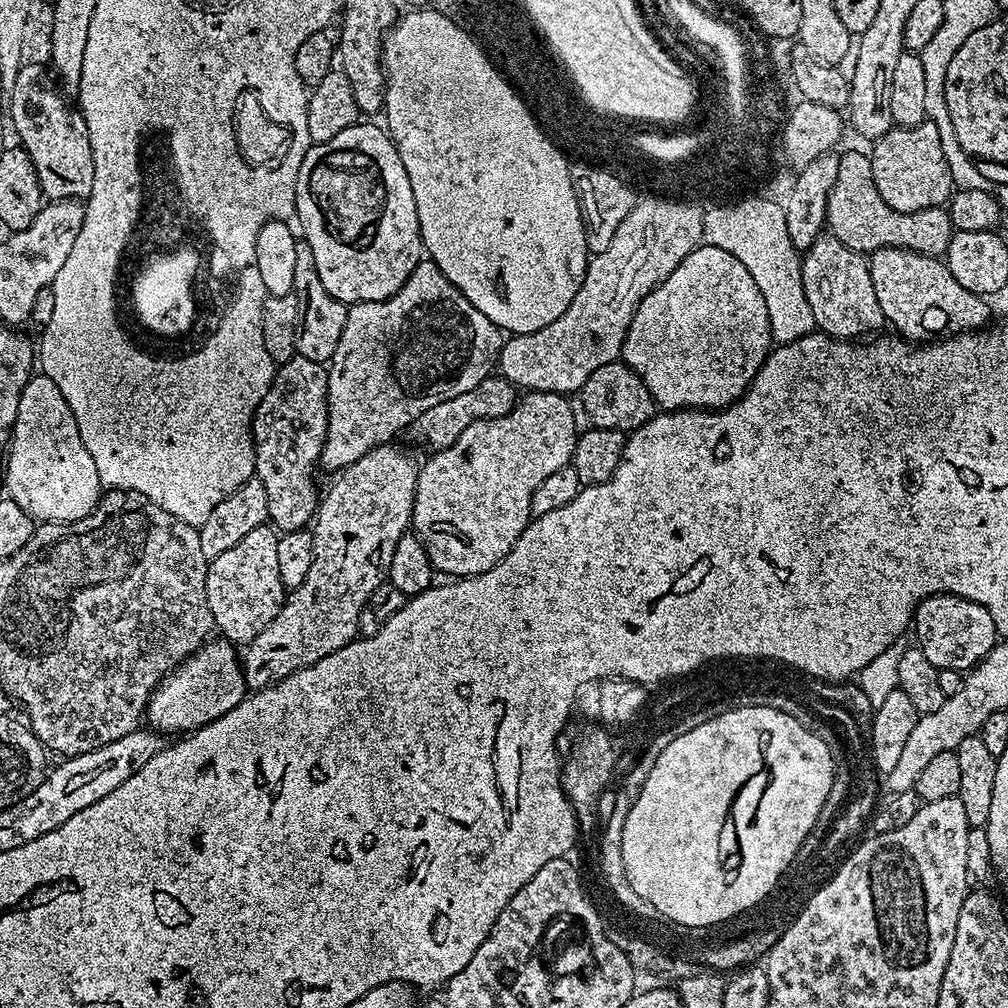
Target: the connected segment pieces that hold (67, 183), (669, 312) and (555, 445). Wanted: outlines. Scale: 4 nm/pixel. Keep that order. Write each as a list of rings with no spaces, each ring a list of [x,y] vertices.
[[[28,63],[20,65],[14,86],[10,89],[12,101],[8,104],[16,136],[20,139],[17,140],[19,147],[30,154],[40,188],[49,201],[83,201],[94,186],[94,150],[90,148],[90,130],[86,130],[79,107],[68,105],[69,97],[62,91],[53,73],[40,64]]]
[[[701,243],[634,310],[622,349],[623,363],[629,364],[646,382],[657,409],[698,408],[719,410],[739,400],[773,347],[766,298],[758,290],[750,270],[718,246]]]
[[[528,392],[525,397],[525,400],[523,397],[519,402],[513,404],[512,412],[502,418],[497,420],[479,420],[470,426],[466,426],[466,430],[462,430],[462,434],[458,434],[458,442],[454,442],[454,446],[446,446],[446,450],[441,452],[433,451],[431,453],[432,457],[420,464],[418,490],[414,498],[414,510],[412,511],[410,528],[426,546],[426,552],[430,554],[433,569],[437,573],[445,572],[448,575],[445,577],[463,578],[466,576],[477,576],[494,566],[498,566],[498,562],[502,562],[502,558],[506,558],[506,554],[510,554],[510,550],[514,550],[514,542],[518,542],[522,530],[526,530],[528,521],[533,519],[532,511],[530,510],[530,498],[534,498],[534,490],[538,490],[540,483],[548,475],[554,474],[554,470],[562,470],[569,467],[572,463],[572,455],[576,449],[578,433],[574,426],[574,417],[571,414],[569,397],[559,392]]]

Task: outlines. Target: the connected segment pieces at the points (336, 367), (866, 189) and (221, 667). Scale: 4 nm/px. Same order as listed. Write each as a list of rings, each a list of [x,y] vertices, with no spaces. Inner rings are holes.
[[[430,258],[421,259],[420,265],[414,270],[414,274],[410,274],[402,290],[398,290],[398,294],[378,302],[351,305],[346,326],[342,330],[342,338],[338,342],[338,350],[332,356],[328,368],[328,438],[320,455],[320,464],[323,467],[342,470],[358,462],[362,454],[374,450],[379,444],[389,443],[399,432],[401,435],[408,425],[414,423],[420,414],[430,409],[430,406],[435,406],[438,402],[446,402],[446,398],[454,398],[457,394],[466,394],[466,390],[474,390],[474,386],[478,386],[478,382],[482,382],[497,367],[505,339],[505,333],[501,328],[494,322],[490,322],[490,318],[486,318],[486,314],[482,314],[478,306],[469,302],[462,294],[462,290],[458,290],[458,286],[454,286],[454,282],[450,282],[450,278],[446,278],[446,274]]]
[[[848,152],[840,156],[840,169],[829,192],[825,214],[827,231],[836,236],[838,242],[861,254],[871,254],[879,248],[909,248],[940,258],[947,253],[954,231],[943,207],[903,212],[894,210],[894,206],[886,206],[882,194],[878,194],[878,186],[874,186],[872,161],[860,152]]]
[[[212,638],[197,648],[192,655],[186,657],[174,671],[163,676],[160,684],[152,691],[152,697],[148,700],[146,720],[147,723],[152,723],[149,725],[161,734],[169,734],[168,732],[187,734],[214,722],[214,718],[226,714],[226,710],[234,710],[234,706],[238,706],[238,702],[242,702],[245,695],[244,670],[241,657],[238,655],[237,645],[223,638]]]

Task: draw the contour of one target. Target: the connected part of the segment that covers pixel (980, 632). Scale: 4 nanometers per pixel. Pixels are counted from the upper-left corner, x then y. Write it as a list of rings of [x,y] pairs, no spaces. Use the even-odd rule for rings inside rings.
[[[937,592],[928,596],[916,608],[914,617],[915,643],[934,662],[936,668],[949,668],[967,673],[980,661],[987,658],[990,650],[998,643],[994,618],[978,602],[970,602],[951,592]]]

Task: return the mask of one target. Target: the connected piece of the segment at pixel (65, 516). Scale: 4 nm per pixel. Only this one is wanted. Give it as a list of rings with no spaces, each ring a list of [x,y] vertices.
[[[33,375],[32,380],[26,382],[26,390],[22,390],[18,422],[14,422],[6,463],[7,499],[18,502],[37,522],[69,524],[86,518],[100,502],[102,485],[98,466],[94,466],[94,458],[90,458],[90,450],[86,450],[82,434],[78,434],[78,422],[74,422],[62,390],[58,390],[48,376]]]

